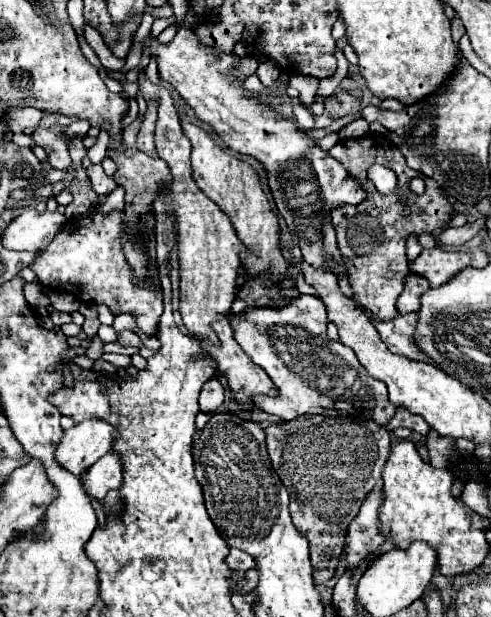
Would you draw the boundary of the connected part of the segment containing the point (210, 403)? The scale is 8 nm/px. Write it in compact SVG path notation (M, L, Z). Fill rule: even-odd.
M211 378L209 382L205 382L203 390L201 390L201 398L199 398L199 408L201 412L215 412L225 400L225 388L217 378Z

